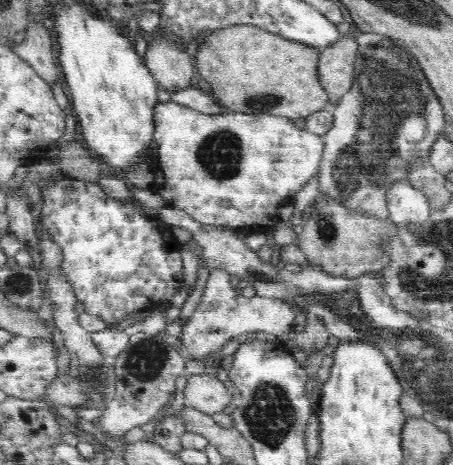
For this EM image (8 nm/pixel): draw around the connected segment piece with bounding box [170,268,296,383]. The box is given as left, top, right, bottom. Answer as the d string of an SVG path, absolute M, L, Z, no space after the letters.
M210 270L196 310L184 324L180 322L180 334L176 334L175 339L170 338L186 363L200 362L205 372L217 370L217 380L222 383L229 380L228 372L220 361L220 354L224 354L224 346L228 346L228 342L236 342L240 334L286 334L296 326L296 310L292 310L291 303L281 298L260 296L252 288L245 294L241 292L242 285L228 270Z

